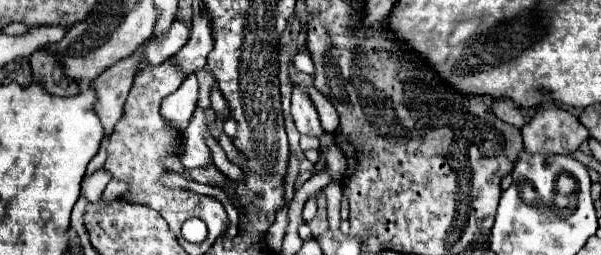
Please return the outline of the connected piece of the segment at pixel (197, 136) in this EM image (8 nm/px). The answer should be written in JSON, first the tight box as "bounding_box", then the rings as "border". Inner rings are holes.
{"bounding_box":[179,108,211,168],"border":[[[201,108],[195,110],[195,116],[191,120],[191,124],[187,126],[187,130],[183,132],[183,140],[185,140],[185,148],[179,154],[179,160],[185,168],[199,168],[205,166],[211,152],[207,148],[207,144],[203,142],[201,136],[201,128],[207,128],[207,120],[205,120],[205,112]]]}

